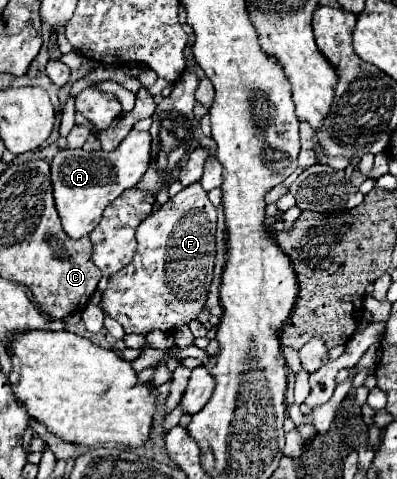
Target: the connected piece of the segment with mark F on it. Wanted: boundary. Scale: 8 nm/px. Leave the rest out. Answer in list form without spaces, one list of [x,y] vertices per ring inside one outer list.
[[[201,182],[183,188],[177,196],[169,198],[159,210],[151,212],[137,226],[137,250],[125,268],[109,278],[109,286],[103,292],[101,308],[107,316],[117,320],[127,334],[147,334],[155,328],[163,332],[175,332],[181,324],[189,324],[205,308],[205,300],[211,286],[211,274],[215,264],[215,224],[217,208],[209,202]]]

